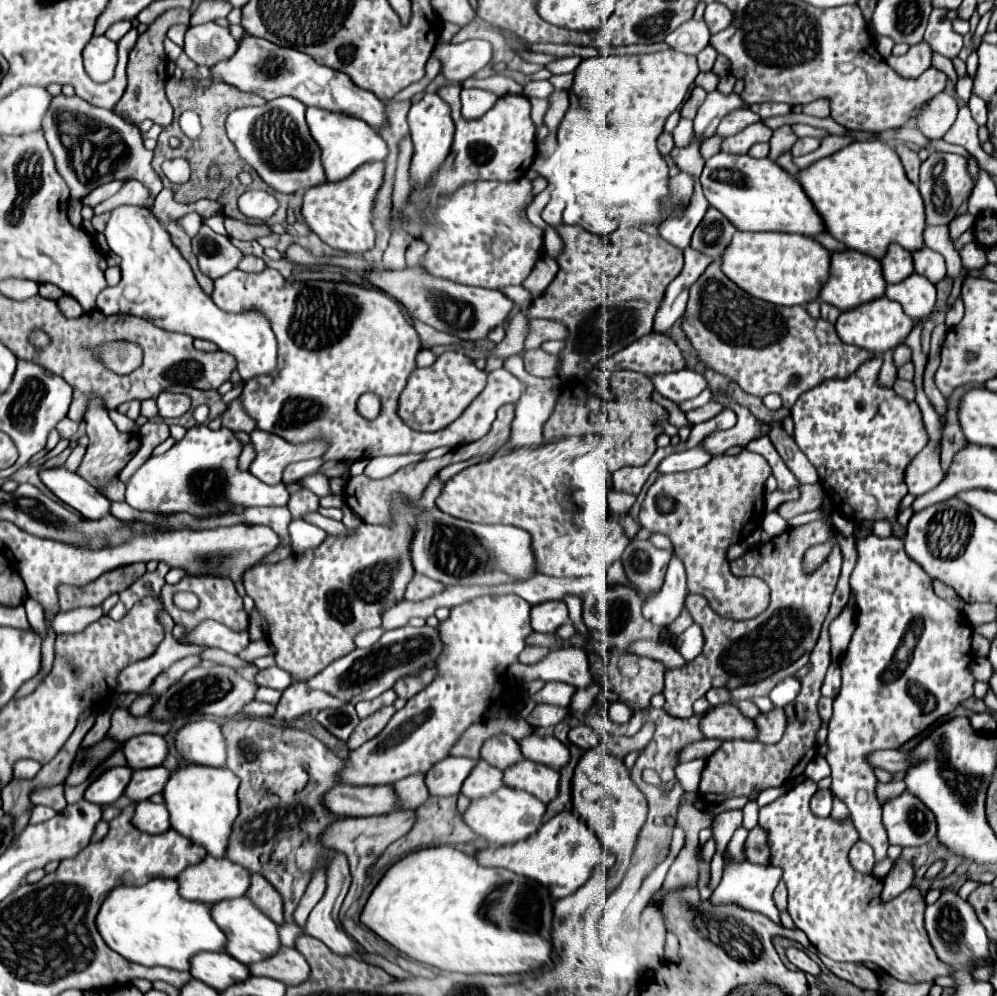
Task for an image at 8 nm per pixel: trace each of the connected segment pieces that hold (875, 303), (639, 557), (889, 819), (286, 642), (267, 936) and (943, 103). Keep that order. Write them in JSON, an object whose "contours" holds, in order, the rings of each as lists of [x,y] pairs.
{"contours":[[[[879,297],[869,303],[859,305],[855,309],[843,311],[835,323],[835,329],[837,329],[843,343],[857,345],[857,347],[863,347],[871,353],[881,355],[883,351],[889,351],[905,341],[905,337],[913,329],[913,319],[903,313],[903,309],[897,301],[889,301],[887,297]]],[[[635,539],[621,555],[621,563],[631,583],[643,591],[657,591],[663,585],[671,557],[671,551],[663,551],[653,547],[649,541]]],[[[909,791],[885,801],[883,825],[891,845],[917,847],[925,845],[937,833],[935,815]]],[[[433,477],[423,495],[417,501],[409,501],[401,493],[391,497],[391,523],[389,525],[359,525],[347,537],[327,535],[327,539],[303,553],[293,553],[287,559],[275,565],[259,565],[245,573],[245,591],[255,601],[259,611],[269,619],[271,633],[269,641],[277,647],[277,667],[287,671],[297,681],[311,679],[323,671],[335,659],[347,655],[355,649],[353,637],[359,631],[373,629],[381,625],[381,615],[403,601],[407,583],[413,579],[413,561],[411,561],[411,539],[415,535],[415,523],[423,511],[435,509],[435,499],[443,489],[443,481]]],[[[247,897],[223,899],[223,903],[213,903],[211,919],[219,925],[219,929],[227,937],[225,953],[233,955],[237,961],[241,961],[245,965],[263,961],[281,947],[279,937],[277,937],[277,925],[271,919],[267,919],[267,915],[263,915]]],[[[939,93],[935,95],[929,105],[919,113],[917,127],[929,139],[943,139],[943,135],[951,129],[957,119],[959,103],[953,95]]]]}

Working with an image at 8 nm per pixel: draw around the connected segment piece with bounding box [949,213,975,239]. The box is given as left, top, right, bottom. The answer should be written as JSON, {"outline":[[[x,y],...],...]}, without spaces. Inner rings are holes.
{"outline":[[[965,213],[963,217],[953,219],[951,225],[949,225],[949,229],[951,229],[951,237],[953,237],[953,239],[959,239],[967,229],[973,227],[973,223],[975,223],[975,217],[971,217],[969,213]]]}

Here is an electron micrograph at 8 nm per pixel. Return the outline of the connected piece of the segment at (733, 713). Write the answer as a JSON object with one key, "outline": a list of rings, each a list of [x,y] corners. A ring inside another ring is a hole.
{"outline":[[[733,705],[711,707],[699,721],[699,729],[705,739],[745,739],[755,741],[757,727],[753,719],[747,719]]]}

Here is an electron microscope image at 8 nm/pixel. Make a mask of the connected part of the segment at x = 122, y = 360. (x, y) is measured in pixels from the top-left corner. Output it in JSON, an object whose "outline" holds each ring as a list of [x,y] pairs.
{"outline":[[[115,341],[97,349],[97,355],[107,363],[107,367],[119,375],[131,373],[141,363],[141,349],[135,343]]]}

